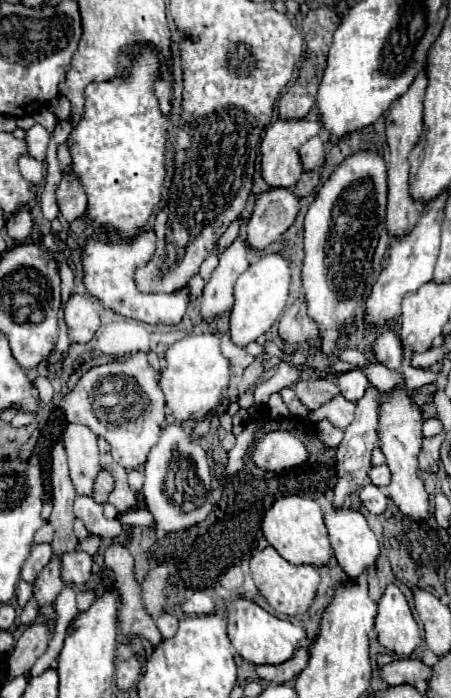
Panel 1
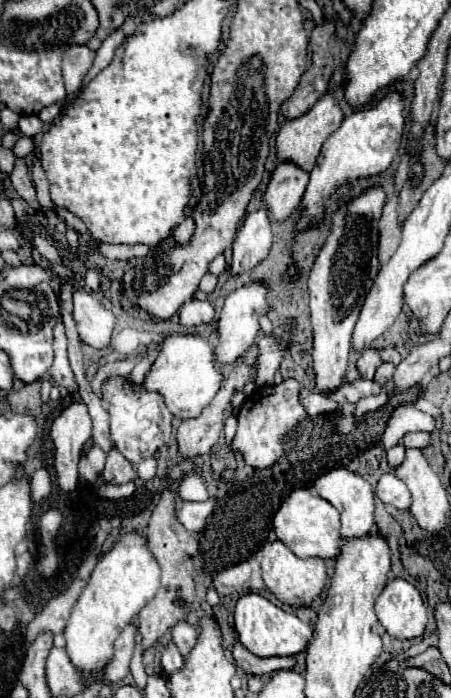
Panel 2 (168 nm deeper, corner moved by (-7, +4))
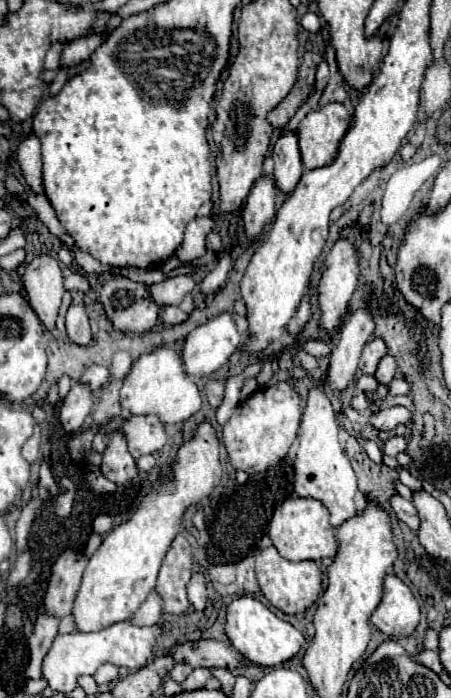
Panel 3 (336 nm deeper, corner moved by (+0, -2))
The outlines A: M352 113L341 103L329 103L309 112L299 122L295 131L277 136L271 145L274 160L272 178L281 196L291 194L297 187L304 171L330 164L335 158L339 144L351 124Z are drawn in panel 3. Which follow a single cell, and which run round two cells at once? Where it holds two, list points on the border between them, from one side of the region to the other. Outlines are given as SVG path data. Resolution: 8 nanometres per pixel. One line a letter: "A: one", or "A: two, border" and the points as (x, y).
A: two, border (294, 131), (298, 151), (304, 170)

